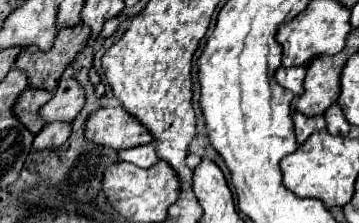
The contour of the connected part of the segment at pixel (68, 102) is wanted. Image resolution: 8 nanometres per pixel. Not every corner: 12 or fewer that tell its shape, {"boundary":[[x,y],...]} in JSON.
{"boundary":[[62,78],[40,108],[44,124],[72,122],[84,106],[82,86]]}

